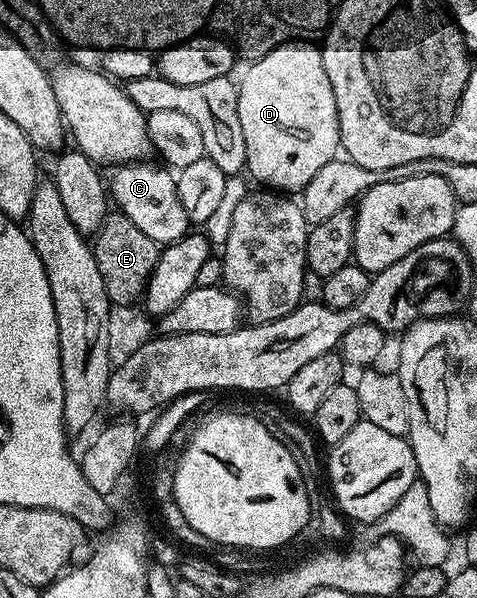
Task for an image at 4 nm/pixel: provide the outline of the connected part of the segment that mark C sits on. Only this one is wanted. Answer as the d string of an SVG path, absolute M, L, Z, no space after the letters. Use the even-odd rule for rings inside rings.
M133 162L115 165L109 171L112 173L107 173L106 187L110 193L111 203L119 211L124 212L126 218L130 218L130 222L134 222L134 226L138 226L138 230L142 230L142 234L146 234L146 238L150 238L155 244L163 246L165 244L172 244L175 240L180 240L184 236L189 235L190 221L186 210L182 210L182 202L178 198L176 176L167 167L161 166L159 163L156 163L157 165L152 163Z

